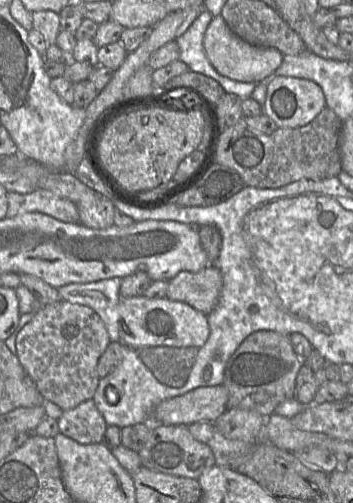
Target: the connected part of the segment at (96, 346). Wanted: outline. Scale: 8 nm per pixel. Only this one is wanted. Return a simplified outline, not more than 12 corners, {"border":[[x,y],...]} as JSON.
{"border":[[37,307],[16,355],[44,399],[93,398],[110,343],[90,307]]}

